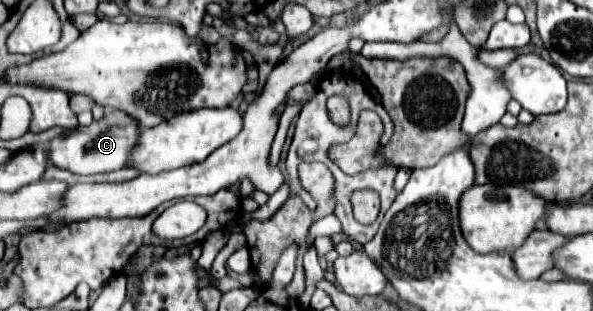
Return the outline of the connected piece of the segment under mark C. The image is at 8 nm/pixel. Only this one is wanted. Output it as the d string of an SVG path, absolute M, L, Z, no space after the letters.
M106 110L106 114L100 120L94 120L90 126L78 126L54 138L50 142L50 162L74 174L100 174L120 170L128 164L132 146L138 144L138 138L140 126L134 122L134 118L130 118L130 114L122 114L120 110Z

